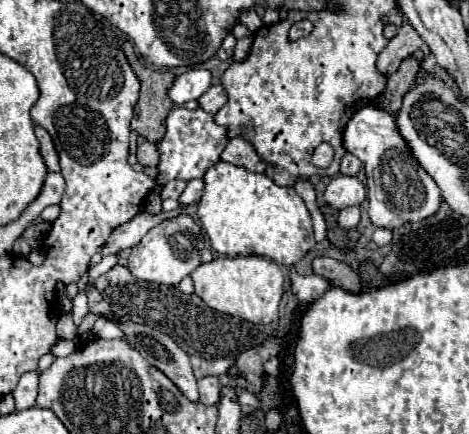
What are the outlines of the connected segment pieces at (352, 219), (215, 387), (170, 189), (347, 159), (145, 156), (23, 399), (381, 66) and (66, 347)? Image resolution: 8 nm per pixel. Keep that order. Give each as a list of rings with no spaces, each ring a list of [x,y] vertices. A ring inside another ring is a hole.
[[[349,206],[339,212],[339,224],[343,228],[355,228],[361,220],[361,206]]]
[[[207,376],[207,378],[201,378],[199,380],[199,402],[205,404],[205,406],[211,406],[211,404],[219,404],[219,398],[221,398],[221,384],[219,384],[219,378],[215,376]]]
[[[171,180],[171,182],[167,182],[165,186],[163,186],[163,198],[173,198],[173,200],[177,200],[179,196],[181,196],[181,192],[185,190],[185,186],[187,186],[187,182],[185,180]]]
[[[345,154],[343,156],[343,162],[341,162],[341,174],[347,174],[347,176],[357,176],[359,174],[359,170],[361,170],[361,160],[357,158],[357,156],[353,156],[353,154]]]
[[[139,138],[137,140],[137,160],[141,166],[157,166],[157,162],[159,162],[157,146],[147,142],[145,138]]]
[[[27,372],[21,376],[17,388],[13,390],[13,398],[15,398],[15,410],[27,410],[35,406],[35,398],[37,398],[37,386],[39,386],[39,372]]]
[[[409,22],[401,24],[395,38],[389,40],[389,44],[383,48],[383,52],[377,58],[377,70],[381,74],[393,74],[397,72],[401,60],[405,60],[407,56],[415,54],[419,48],[423,46],[421,36],[413,30],[413,26]]]
[[[57,340],[57,342],[51,346],[49,352],[51,352],[55,358],[59,358],[59,356],[69,356],[69,354],[73,354],[75,348],[77,348],[77,340]]]

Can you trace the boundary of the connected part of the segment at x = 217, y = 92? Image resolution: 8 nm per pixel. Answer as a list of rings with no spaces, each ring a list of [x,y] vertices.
[[[213,84],[201,98],[199,106],[210,114],[216,114],[218,110],[227,102],[227,92],[221,84]]]

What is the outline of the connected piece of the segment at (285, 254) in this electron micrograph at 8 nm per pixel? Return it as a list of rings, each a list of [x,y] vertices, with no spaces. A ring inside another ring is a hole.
[[[227,162],[211,166],[203,180],[205,190],[197,216],[217,254],[257,254],[271,258],[279,266],[293,266],[315,246],[311,214],[293,186],[277,186],[267,174],[249,172]]]

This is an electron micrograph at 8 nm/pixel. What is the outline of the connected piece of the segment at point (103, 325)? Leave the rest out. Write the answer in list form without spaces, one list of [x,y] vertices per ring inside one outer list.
[[[104,317],[95,322],[92,332],[96,337],[103,339],[122,338],[124,336],[117,324],[106,320]]]

